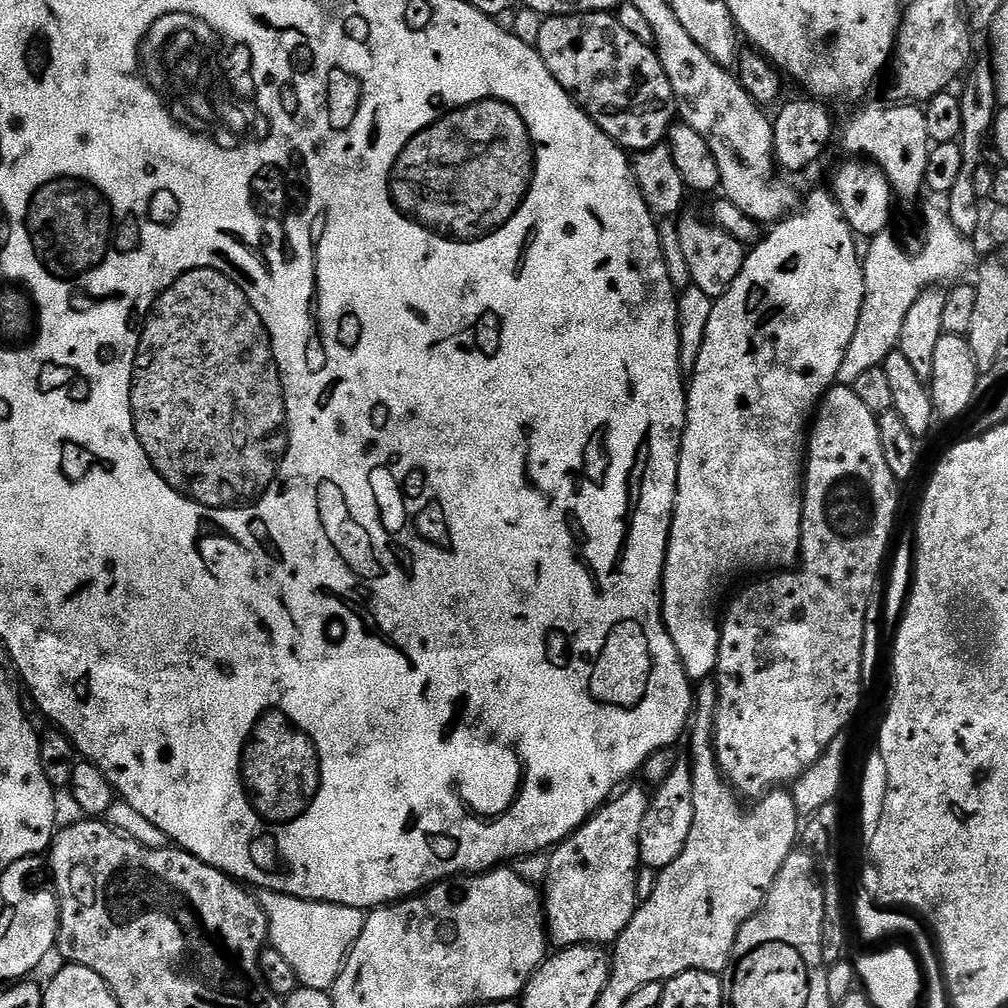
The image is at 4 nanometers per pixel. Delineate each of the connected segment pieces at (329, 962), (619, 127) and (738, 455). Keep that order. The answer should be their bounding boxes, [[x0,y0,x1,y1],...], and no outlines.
[[258,891,365,992],[534,12,677,154],[662,191,864,682]]

